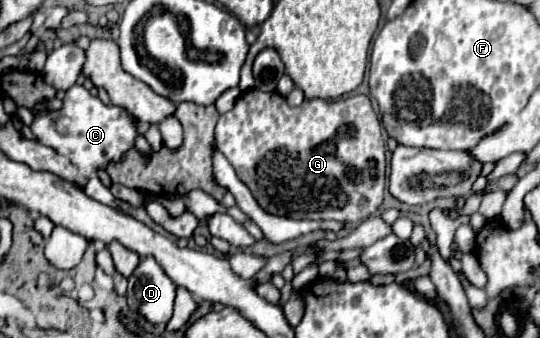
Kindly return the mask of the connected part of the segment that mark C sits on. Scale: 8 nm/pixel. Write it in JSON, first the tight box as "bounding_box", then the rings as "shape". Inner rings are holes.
{"bounding_box":[31,85,137,177],"shape":[[[73,85],[73,89],[67,91],[61,111],[35,115],[31,131],[43,145],[53,147],[61,157],[77,165],[85,177],[91,177],[97,169],[105,169],[109,161],[117,161],[125,149],[133,147],[137,137],[133,115],[121,107],[103,105],[101,99],[91,95],[83,85]]]}

